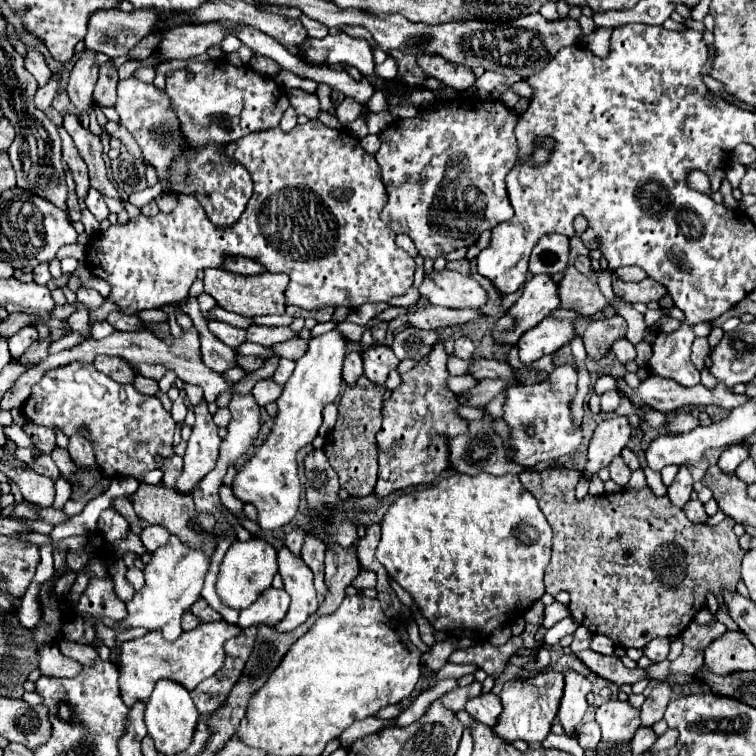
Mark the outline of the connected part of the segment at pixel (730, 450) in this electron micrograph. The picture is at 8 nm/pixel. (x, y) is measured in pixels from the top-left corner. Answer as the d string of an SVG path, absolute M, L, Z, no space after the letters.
M734 444L722 450L718 458L718 468L722 472L734 472L742 462L746 460L746 446L744 444Z

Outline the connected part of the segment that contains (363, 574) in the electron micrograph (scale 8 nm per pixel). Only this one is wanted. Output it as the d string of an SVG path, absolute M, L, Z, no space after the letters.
M360 570L360 574L352 580L354 588L376 588L376 572L368 572L368 570Z

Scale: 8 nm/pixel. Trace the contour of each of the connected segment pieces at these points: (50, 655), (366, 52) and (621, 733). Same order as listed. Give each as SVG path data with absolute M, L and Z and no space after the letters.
M54 644L38 651L40 656L38 669L42 676L78 676L82 672L82 664L72 658L62 658L62 652Z
M344 32L320 40L306 38L298 48L298 56L308 64L316 66L330 66L344 62L356 66L362 76L372 76L376 68L368 42L356 40Z
M608 700L598 706L596 722L602 728L602 738L608 742L630 742L638 724L640 710L622 700Z

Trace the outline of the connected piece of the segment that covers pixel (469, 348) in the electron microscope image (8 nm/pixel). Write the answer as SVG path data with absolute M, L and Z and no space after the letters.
M466 336L458 338L456 344L454 344L454 356L458 356L458 358L472 358L472 354L474 354L472 340L466 338Z

